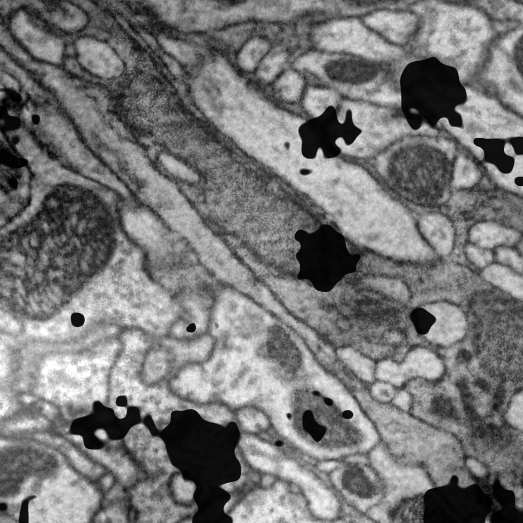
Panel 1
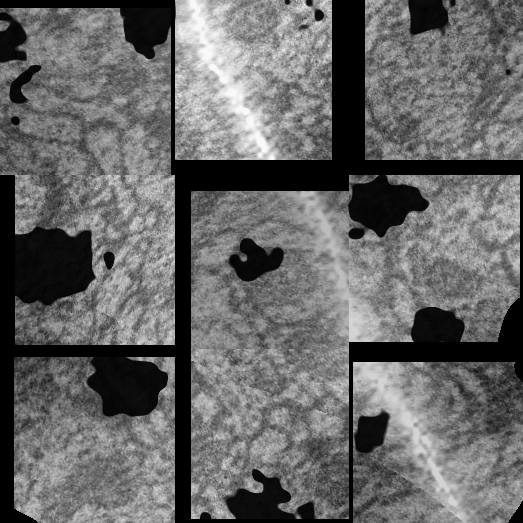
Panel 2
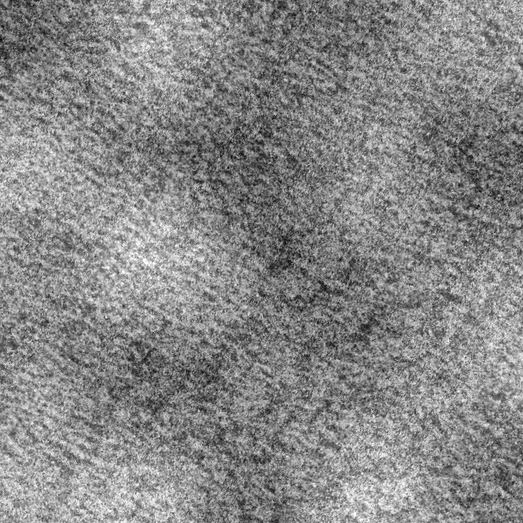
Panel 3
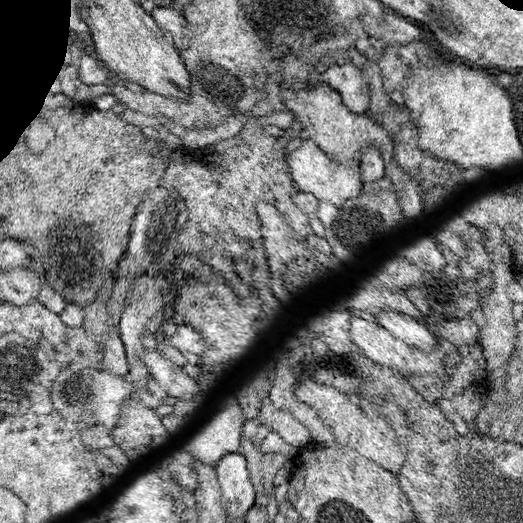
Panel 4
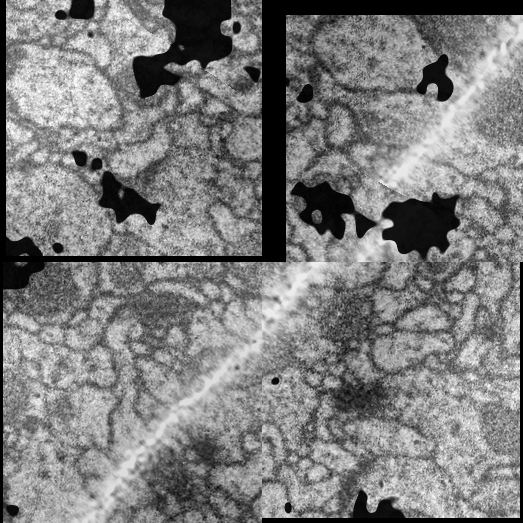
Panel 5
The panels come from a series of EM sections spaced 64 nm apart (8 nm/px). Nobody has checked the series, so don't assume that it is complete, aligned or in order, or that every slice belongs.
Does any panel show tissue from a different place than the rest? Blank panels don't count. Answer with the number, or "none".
1

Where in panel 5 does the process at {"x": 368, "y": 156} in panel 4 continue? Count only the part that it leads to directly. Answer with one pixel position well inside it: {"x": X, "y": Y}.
{"x": 297, "y": 111}

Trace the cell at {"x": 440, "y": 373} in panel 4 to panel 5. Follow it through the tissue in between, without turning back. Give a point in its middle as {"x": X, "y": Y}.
{"x": 394, "y": 353}

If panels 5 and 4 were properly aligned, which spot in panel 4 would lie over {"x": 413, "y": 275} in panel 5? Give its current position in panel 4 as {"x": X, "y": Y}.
{"x": 405, "y": 290}

